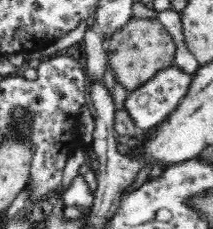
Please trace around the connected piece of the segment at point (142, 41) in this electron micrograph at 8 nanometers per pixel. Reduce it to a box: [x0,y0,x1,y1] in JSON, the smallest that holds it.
[105,17,175,92]

